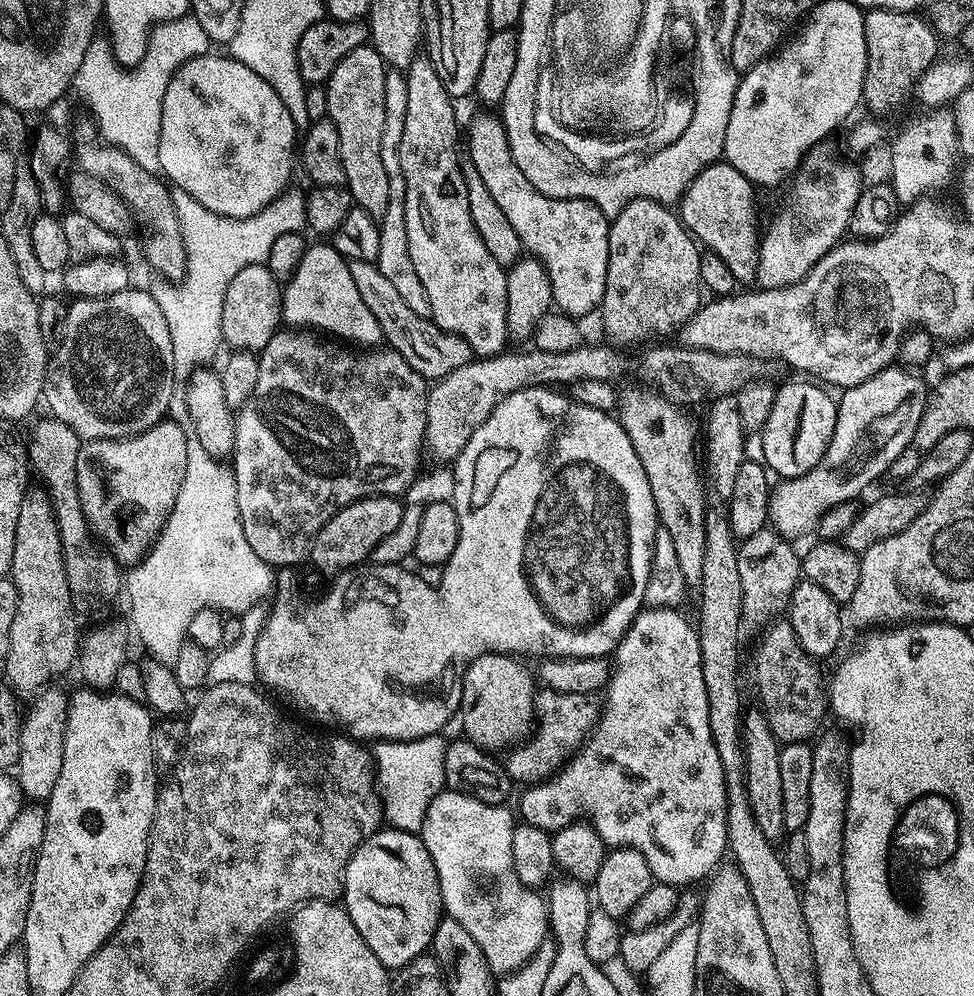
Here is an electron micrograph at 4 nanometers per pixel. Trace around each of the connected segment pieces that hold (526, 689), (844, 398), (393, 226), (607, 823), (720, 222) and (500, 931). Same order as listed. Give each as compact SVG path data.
M487 652L474 662L468 664L462 679L458 684L458 695L460 697L460 711L458 713L458 724L464 727L463 735L479 748L485 750L496 750L492 748L504 748L523 741L533 731L536 719L536 693L538 691L537 681L533 673L527 672L520 664L521 661L515 655L502 652Z
M889 366L884 368L878 374L874 374L870 378L866 378L866 382L862 382L861 384L856 384L852 388L843 389L839 393L838 403L836 406L836 425L834 426L834 434L832 435L832 441L830 442L830 446L826 450L826 454L824 457L818 462L818 466L814 466L814 470L810 470L804 476L794 476L788 479L785 479L783 482L780 482L780 485L777 483L775 485L772 501L770 502L770 506L768 507L768 514L770 517L771 527L775 528L777 532L780 533L781 536L786 536L789 538L797 538L796 536L800 536L803 532L811 533L813 529L815 529L816 524L822 518L822 514L826 514L826 510L830 510L830 506L838 506L842 502L846 502L847 500L856 500L859 497L859 492L864 492L868 487L871 486L872 483L875 482L876 479L879 478L880 475L884 476L885 473L889 471L892 467L892 463L906 448L908 447L908 443L914 438L915 430L918 429L920 424L920 419L923 417L924 408L927 406L930 401L930 388L924 385L924 380L920 376L915 376L915 371L909 370L904 366Z
M400 70L386 71L386 126L382 126L382 166L386 166L386 174L390 178L390 202L386 205L386 214L378 217L380 237L378 238L378 258L375 266L387 280L393 284L394 291L402 297L402 302L414 310L414 314L430 317L430 298L426 298L426 290L414 271L414 262L410 258L410 242L406 238L406 178L402 178L402 134L406 130L406 75Z
M645 607L634 618L632 625L626 630L626 634L620 639L620 644L616 648L614 655L610 660L611 675L608 677L606 687L603 689L602 697L604 696L604 704L602 700L602 707L598 712L598 719L595 728L588 734L588 739L580 745L578 751L557 771L555 774L549 776L547 779L540 781L538 784L529 784L523 789L524 793L520 796L520 816L519 819L523 823L530 826L538 826L538 830L546 830L550 834L555 834L558 830L562 830L566 826L583 821L587 818L592 827L596 829L597 834L604 839L605 845L612 848L636 848L638 854L642 854L642 858L646 858L646 862L650 866L652 871L653 881L661 884L670 884L673 886L681 886L680 884L688 884L684 886L692 886L695 880L700 880L711 877L715 873L720 860L723 856L726 856L726 849L728 846L728 835L726 834L726 782L724 781L724 771L722 770L722 758L718 754L718 746L714 746L714 738L710 734L710 706L708 705L708 699L706 698L706 678L702 678L702 654L700 653L700 638L697 629L683 616L683 611L674 608L649 608Z
M717 162L706 166L706 170L690 182L678 205L678 215L685 228L709 253L725 262L734 278L744 286L755 281L762 239L761 233L756 233L756 208L752 205L752 192L753 184L738 174L734 166Z
M439 792L426 810L426 818L419 830L430 858L434 858L434 870L438 870L438 886L442 894L444 912L454 917L478 942L478 950L486 958L494 974L517 972L533 954L545 947L550 936L548 906L545 897L535 888L527 888L514 870L514 830L517 821L507 812L504 804L487 804L461 792Z

